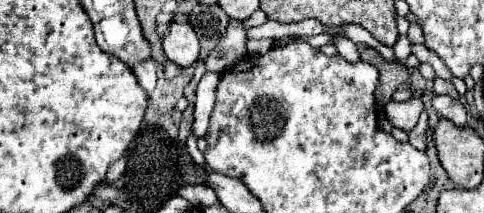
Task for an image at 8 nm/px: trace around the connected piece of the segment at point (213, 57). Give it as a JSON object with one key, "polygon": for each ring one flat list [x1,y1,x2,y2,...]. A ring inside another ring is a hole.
{"polygon":[[229,21,227,35,217,43,217,47,207,57,205,65,209,71,227,71,246,57,247,30,241,27,239,21]]}

